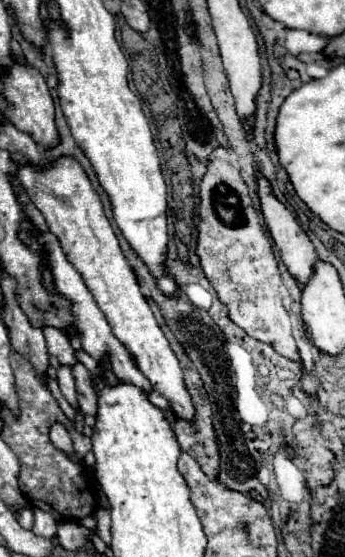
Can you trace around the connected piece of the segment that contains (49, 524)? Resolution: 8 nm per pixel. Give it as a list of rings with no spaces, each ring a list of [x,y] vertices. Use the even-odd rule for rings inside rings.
[[[33,508],[33,512],[35,512],[35,524],[33,524],[33,532],[37,534],[37,536],[43,536],[43,538],[53,538],[55,534],[57,534],[57,520],[55,520],[55,516],[53,514],[47,514],[47,512],[43,512],[43,510],[39,510],[39,508]]]

